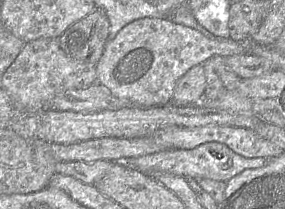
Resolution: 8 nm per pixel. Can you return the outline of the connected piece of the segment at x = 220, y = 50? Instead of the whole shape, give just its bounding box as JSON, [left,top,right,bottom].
[96,18,251,106]

